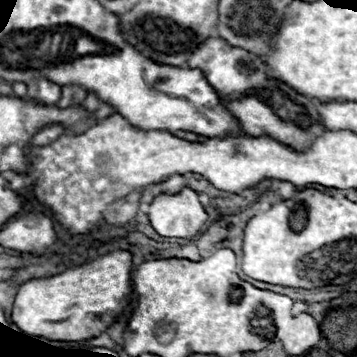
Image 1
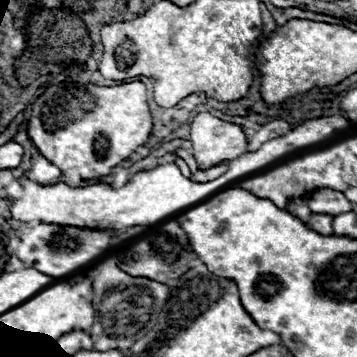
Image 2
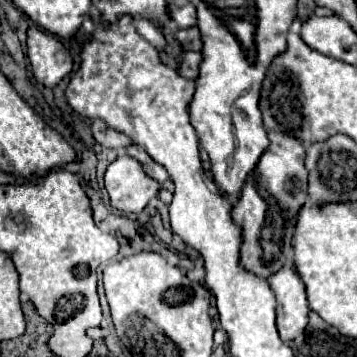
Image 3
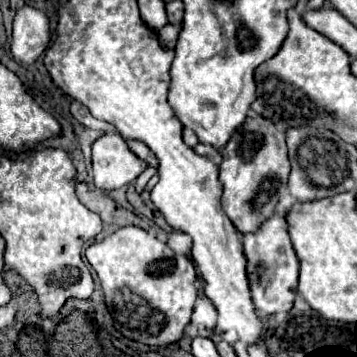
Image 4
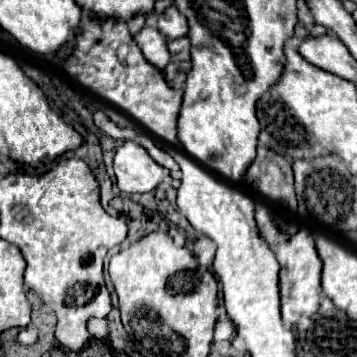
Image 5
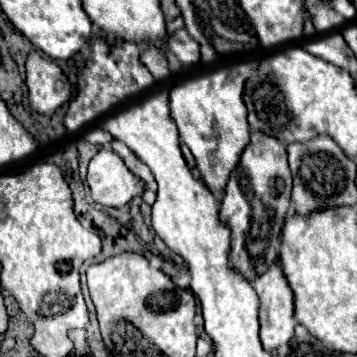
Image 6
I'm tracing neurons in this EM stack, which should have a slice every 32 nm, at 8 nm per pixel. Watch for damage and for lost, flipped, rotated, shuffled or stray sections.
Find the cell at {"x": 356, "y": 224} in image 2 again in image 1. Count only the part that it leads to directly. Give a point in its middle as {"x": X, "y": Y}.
{"x": 41, "y": 88}

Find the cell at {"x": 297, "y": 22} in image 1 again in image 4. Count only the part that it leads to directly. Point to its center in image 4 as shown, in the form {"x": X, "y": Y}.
{"x": 349, "y": 271}

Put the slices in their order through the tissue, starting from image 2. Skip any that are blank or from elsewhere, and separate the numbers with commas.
2, 4, 5, 6, 3, 1

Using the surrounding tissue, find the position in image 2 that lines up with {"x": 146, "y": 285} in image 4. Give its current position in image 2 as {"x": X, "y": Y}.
{"x": 89, "y": 125}

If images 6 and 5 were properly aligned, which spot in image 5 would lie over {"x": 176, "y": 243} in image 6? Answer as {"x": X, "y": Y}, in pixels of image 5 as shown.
{"x": 201, "y": 220}

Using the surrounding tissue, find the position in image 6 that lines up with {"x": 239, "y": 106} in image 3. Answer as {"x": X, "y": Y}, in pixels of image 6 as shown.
{"x": 222, "y": 99}

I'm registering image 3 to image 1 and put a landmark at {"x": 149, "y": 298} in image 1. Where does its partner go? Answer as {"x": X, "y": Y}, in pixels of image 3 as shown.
{"x": 41, "y": 193}

